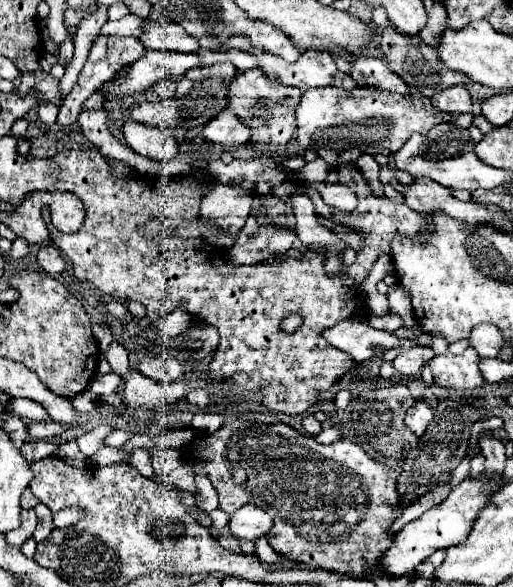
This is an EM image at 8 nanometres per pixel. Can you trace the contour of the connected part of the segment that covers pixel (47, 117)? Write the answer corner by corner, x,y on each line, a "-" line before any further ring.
53,104
39,106
39,108
37,108
37,112
39,112
39,120
41,120
43,124
51,124
51,122
55,122
55,118
57,118
57,110
59,110
59,108
55,108

